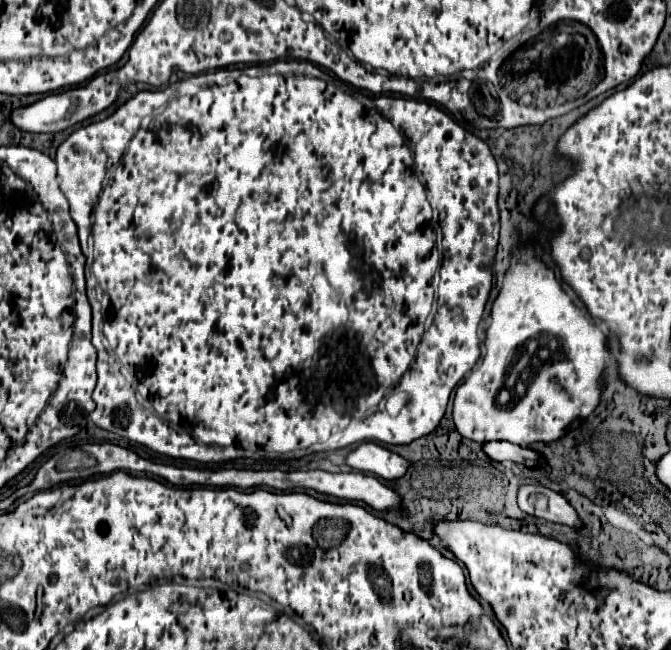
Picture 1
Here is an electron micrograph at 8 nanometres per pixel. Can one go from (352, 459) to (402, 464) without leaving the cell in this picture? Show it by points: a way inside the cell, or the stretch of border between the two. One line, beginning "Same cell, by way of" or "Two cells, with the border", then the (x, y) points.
Same cell, by way of (391, 475)

